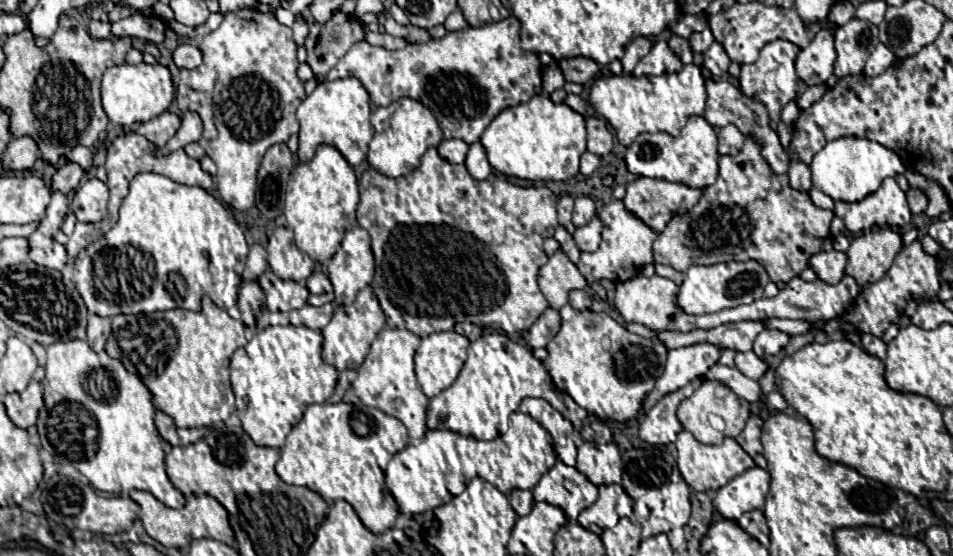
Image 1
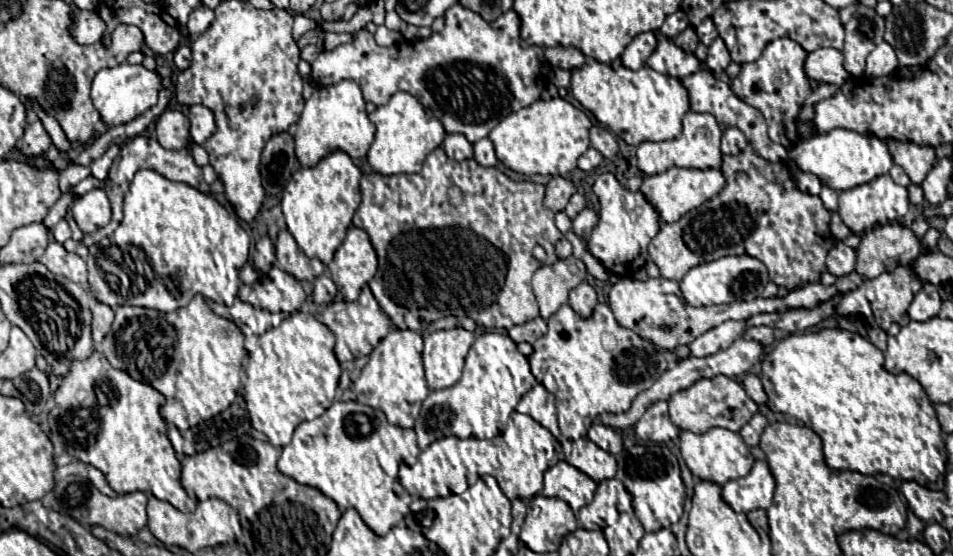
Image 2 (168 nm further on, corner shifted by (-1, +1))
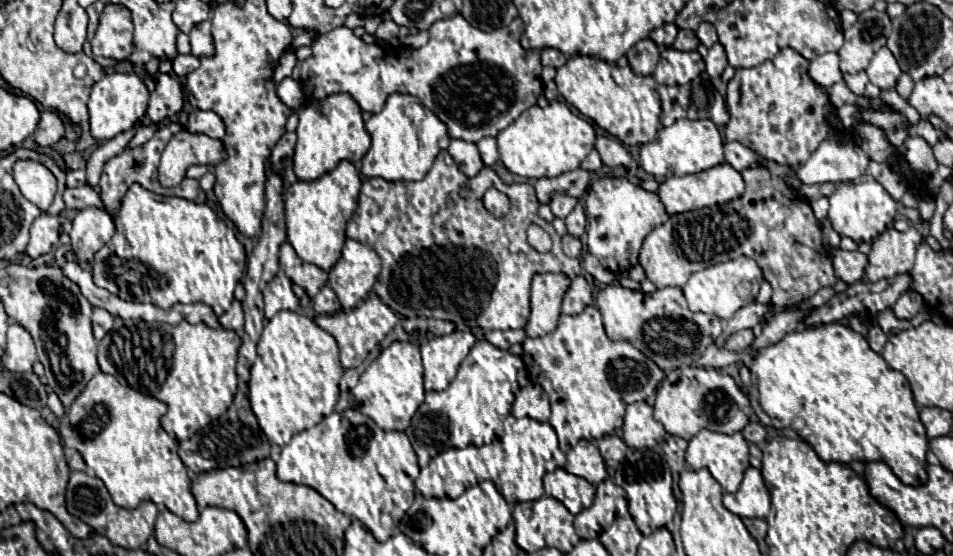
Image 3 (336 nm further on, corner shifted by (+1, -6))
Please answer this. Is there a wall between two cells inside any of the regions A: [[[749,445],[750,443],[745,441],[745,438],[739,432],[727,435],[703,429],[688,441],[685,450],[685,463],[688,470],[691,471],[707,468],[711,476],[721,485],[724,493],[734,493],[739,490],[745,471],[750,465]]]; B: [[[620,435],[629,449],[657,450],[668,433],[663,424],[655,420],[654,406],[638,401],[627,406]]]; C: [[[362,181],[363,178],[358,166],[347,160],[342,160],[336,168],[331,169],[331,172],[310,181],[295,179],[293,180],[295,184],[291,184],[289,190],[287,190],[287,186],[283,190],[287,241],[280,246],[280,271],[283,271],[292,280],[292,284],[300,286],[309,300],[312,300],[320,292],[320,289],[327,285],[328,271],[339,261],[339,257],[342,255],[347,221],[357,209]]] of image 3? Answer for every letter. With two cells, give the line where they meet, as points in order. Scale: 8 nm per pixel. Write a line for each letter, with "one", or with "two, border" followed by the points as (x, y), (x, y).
A: one
B: one
C: two, border (287, 240), (301, 259), (314, 263), (327, 272)

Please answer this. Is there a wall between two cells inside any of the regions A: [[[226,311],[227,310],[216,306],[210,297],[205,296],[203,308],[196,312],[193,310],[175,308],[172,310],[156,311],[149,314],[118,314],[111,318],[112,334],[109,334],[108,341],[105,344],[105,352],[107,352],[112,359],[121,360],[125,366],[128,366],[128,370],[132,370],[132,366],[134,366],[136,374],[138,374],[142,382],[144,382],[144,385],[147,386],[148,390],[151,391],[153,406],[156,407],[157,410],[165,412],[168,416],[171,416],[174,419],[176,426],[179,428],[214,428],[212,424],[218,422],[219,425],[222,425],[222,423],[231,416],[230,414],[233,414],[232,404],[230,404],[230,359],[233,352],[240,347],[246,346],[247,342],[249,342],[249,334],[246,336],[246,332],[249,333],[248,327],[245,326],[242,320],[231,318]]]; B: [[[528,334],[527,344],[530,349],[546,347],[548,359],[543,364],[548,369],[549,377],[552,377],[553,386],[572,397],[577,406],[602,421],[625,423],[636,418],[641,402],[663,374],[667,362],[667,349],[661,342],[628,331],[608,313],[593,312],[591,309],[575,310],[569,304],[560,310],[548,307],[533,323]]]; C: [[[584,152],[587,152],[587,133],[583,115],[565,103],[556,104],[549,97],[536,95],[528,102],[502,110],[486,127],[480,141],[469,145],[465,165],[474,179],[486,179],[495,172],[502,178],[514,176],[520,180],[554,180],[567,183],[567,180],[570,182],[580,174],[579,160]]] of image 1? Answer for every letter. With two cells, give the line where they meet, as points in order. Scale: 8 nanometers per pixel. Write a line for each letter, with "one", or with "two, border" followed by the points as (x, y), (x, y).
A: one
B: two, border (559, 310), (559, 330), (546, 346)
C: two, border (480, 141), (489, 165), (494, 171)

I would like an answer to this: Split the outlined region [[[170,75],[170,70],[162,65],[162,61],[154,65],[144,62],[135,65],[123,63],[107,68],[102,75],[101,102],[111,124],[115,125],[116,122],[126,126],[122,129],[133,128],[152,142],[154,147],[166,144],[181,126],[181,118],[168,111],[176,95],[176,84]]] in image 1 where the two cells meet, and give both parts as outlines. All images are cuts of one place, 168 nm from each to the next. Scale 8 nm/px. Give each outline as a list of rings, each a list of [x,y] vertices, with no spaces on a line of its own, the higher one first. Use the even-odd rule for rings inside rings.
[[[162,61],[154,65],[144,62],[135,65],[123,63],[107,68],[102,75],[101,102],[111,124],[115,125],[116,122],[126,126],[122,129],[132,129],[136,123],[147,122],[168,111],[176,95],[176,84],[170,75],[170,70],[162,65]]]
[[[169,111],[148,119],[147,122],[136,123],[133,130],[144,136],[154,147],[163,146],[172,138],[181,126],[181,118]]]

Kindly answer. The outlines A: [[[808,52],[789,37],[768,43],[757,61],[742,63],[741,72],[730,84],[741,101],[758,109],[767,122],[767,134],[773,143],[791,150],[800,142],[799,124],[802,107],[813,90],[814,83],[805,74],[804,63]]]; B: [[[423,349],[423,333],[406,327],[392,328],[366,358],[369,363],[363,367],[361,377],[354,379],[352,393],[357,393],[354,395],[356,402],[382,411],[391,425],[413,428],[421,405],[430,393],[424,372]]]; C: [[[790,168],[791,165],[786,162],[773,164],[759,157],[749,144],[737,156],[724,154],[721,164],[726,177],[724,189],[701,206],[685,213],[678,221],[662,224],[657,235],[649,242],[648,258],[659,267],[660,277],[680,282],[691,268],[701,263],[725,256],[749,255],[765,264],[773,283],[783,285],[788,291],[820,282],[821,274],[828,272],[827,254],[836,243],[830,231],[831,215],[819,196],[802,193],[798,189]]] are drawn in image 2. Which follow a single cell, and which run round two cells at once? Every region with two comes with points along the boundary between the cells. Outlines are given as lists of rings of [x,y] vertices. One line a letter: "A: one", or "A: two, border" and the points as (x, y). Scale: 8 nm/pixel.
A: one
B: one
C: one

